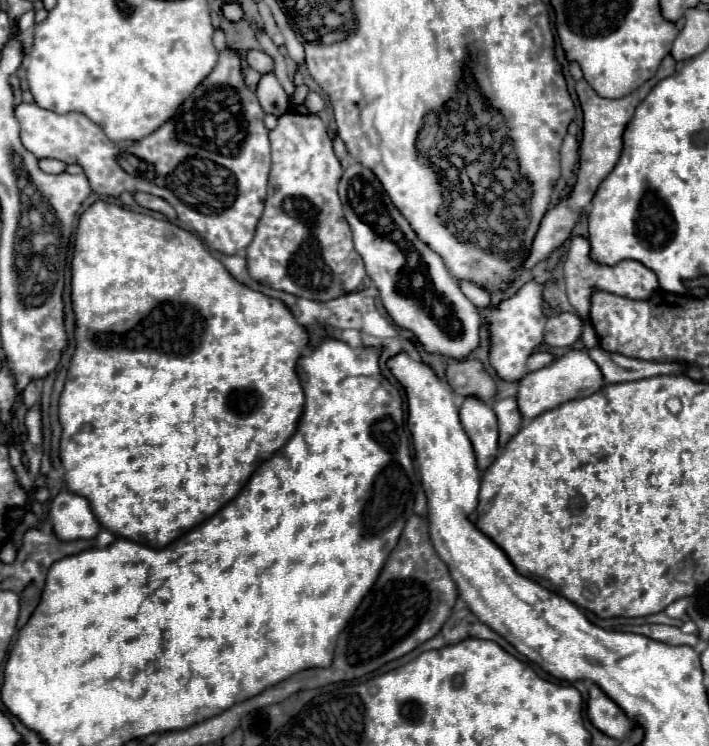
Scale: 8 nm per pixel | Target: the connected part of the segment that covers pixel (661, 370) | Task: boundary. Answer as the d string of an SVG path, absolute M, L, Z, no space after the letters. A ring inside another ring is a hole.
M595 346L589 350L589 356L599 364L601 372L605 374L605 380L609 384L617 382L631 382L661 374L681 374L687 370L685 362L649 362L649 360L637 360L629 358L617 352L607 352L601 346Z

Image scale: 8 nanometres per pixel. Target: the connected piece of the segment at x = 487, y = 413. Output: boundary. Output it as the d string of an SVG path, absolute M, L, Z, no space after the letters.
M465 398L459 414L461 414L461 424L473 444L477 468L485 470L497 458L499 452L497 418L491 406L477 398Z

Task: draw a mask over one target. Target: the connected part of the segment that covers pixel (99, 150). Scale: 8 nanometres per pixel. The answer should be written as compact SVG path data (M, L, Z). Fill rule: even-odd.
M225 48L219 52L219 62L217 66L213 68L213 72L197 86L197 90L181 104L181 108L187 108L187 114L185 112L179 112L175 114L169 122L165 122L159 130L155 130L153 134L149 134L147 138L139 140L139 142L111 142L105 132L95 124L91 122L89 118L85 118L83 114L77 114L77 112L69 112L69 114L57 114L57 112L51 112L51 110L45 110L45 108L39 108L37 104L19 104L15 108L15 114L19 118L19 124L21 124L21 142L27 150L31 150L37 158L57 158L57 160L63 160L65 164L81 164L83 170L85 170L85 176L89 178L89 186L93 192L99 192L99 194L105 194L105 196L119 196L121 192L147 192L147 194L153 194L153 196L159 196L159 198L165 198L175 210L177 210L177 218L183 222L183 224L189 224L191 230L195 230L203 240L205 244L211 248L211 250L217 250L217 252L223 252L223 254L241 254L249 242L253 240L253 234L255 234L255 226L263 214L263 202L265 202L265 194L267 194L267 176L269 176L269 166L271 166L271 156L269 156L269 138L267 138L267 130L263 126L263 116L265 112L261 110L259 102L257 102L257 96L255 92L251 92L243 80L243 72L241 72L241 58L239 54L233 50L233 48Z

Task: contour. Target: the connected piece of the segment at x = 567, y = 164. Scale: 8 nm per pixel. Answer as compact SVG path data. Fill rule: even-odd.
M567 134L563 140L563 148L561 148L561 172L563 172L563 178L567 180L567 194L573 190L577 182L577 176L575 176L577 156L579 156L579 142L575 136Z

